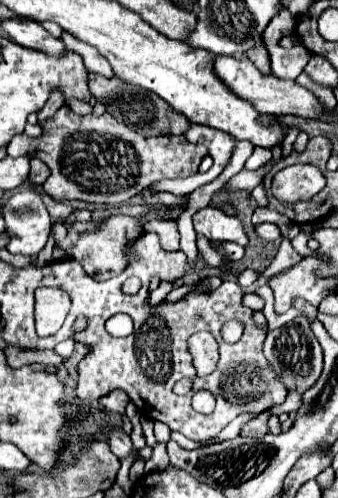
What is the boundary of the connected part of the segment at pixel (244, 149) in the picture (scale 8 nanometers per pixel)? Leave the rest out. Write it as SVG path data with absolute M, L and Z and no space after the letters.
M237 141L237 149L235 149L235 153L233 153L233 157L231 157L231 161L223 173L227 173L229 179L233 175L237 175L243 169L247 157L251 157L251 153L253 153L253 145L249 141Z

